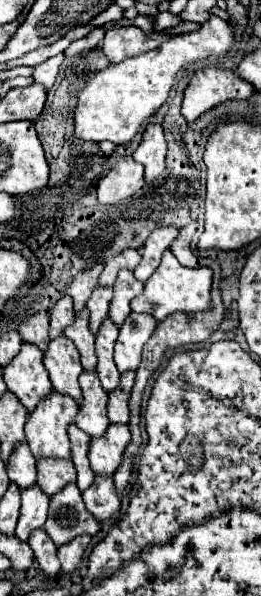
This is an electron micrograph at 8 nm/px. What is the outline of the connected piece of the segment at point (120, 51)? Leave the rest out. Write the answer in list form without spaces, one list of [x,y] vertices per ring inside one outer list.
[[[136,25],[116,27],[106,33],[104,43],[102,43],[102,51],[110,63],[120,63],[126,57],[134,57],[134,55],[146,53],[146,51],[152,51],[168,39],[170,39],[168,35],[156,33],[156,31],[146,33]]]

